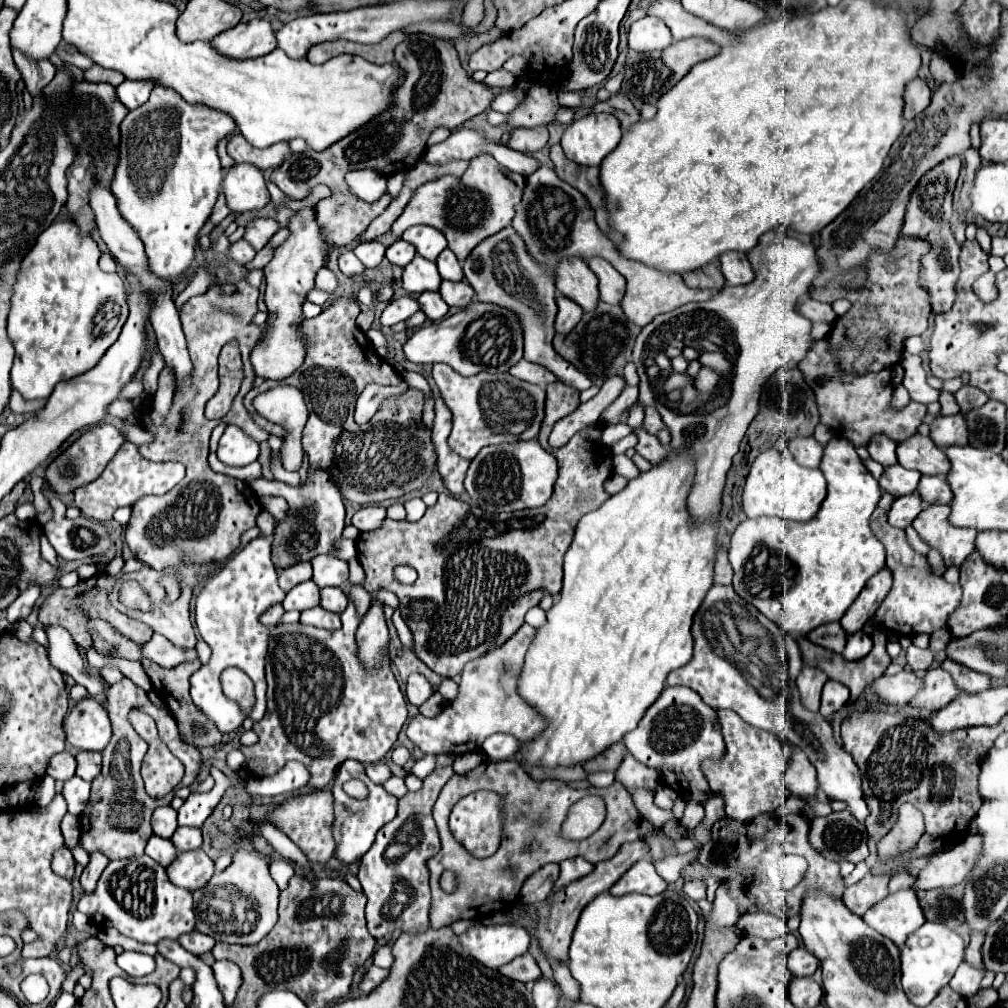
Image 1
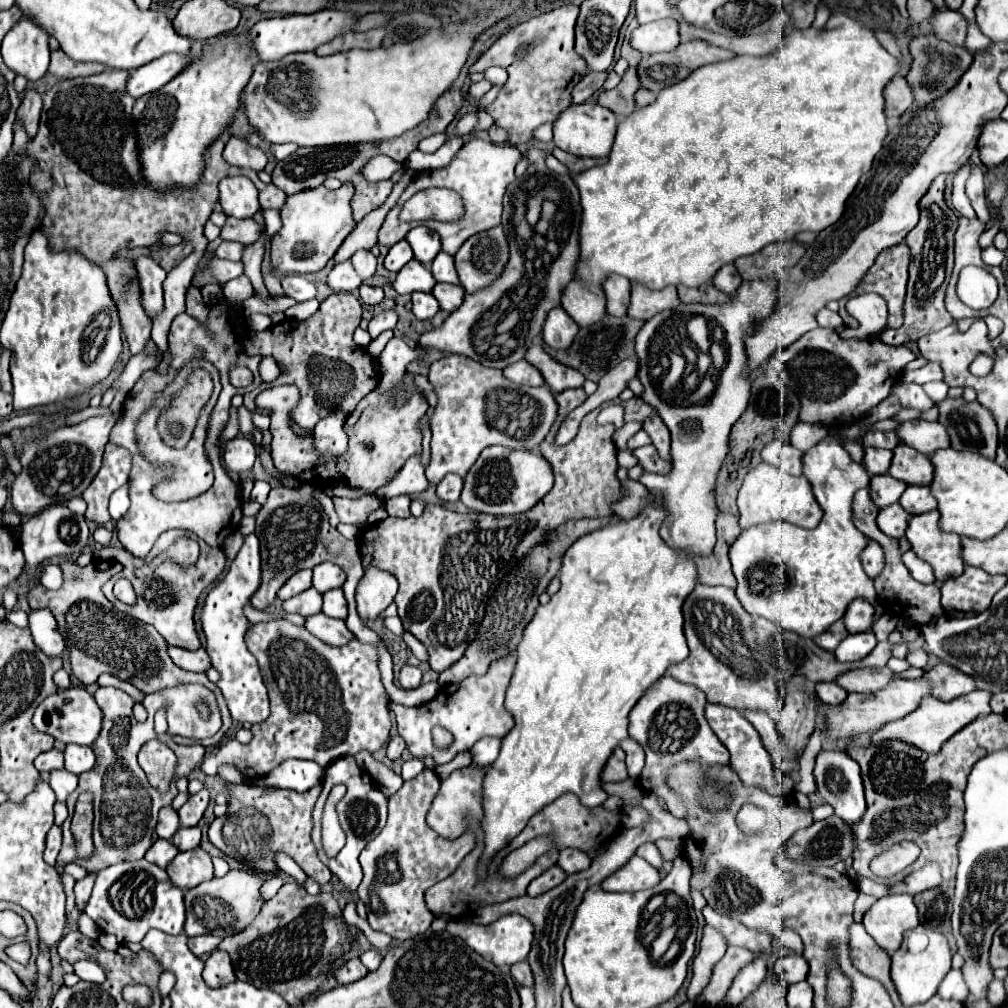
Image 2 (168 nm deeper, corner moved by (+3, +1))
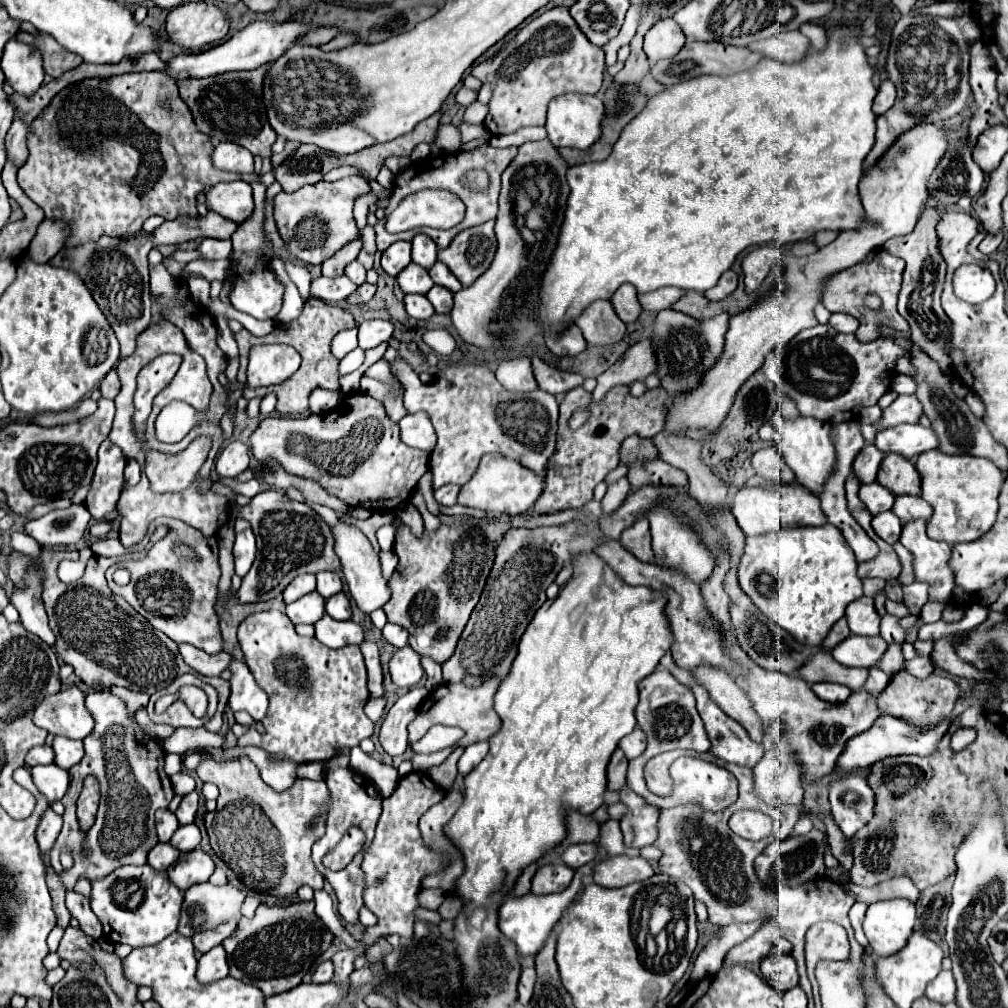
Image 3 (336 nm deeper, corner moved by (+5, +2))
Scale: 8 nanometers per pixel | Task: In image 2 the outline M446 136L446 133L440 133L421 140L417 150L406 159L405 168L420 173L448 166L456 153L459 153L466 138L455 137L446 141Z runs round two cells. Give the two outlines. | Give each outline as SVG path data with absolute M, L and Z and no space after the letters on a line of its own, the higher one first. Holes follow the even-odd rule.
M440 133L426 137L424 140L421 140L417 150L420 150L423 153L434 153L445 143L446 136L446 133Z
M463 137L449 139L434 153L423 153L420 150L414 150L406 159L405 168L420 173L425 170L437 170L448 166L452 159L456 157L456 153L459 153L465 141L466 138Z

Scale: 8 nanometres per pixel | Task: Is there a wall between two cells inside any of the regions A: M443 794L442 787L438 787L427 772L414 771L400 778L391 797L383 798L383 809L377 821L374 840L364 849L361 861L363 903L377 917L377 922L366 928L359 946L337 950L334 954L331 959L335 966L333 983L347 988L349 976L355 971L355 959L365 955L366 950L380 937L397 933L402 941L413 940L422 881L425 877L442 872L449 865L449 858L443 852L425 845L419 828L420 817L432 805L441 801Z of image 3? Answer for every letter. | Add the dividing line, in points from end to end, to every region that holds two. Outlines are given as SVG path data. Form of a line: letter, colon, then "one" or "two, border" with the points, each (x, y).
A: one

